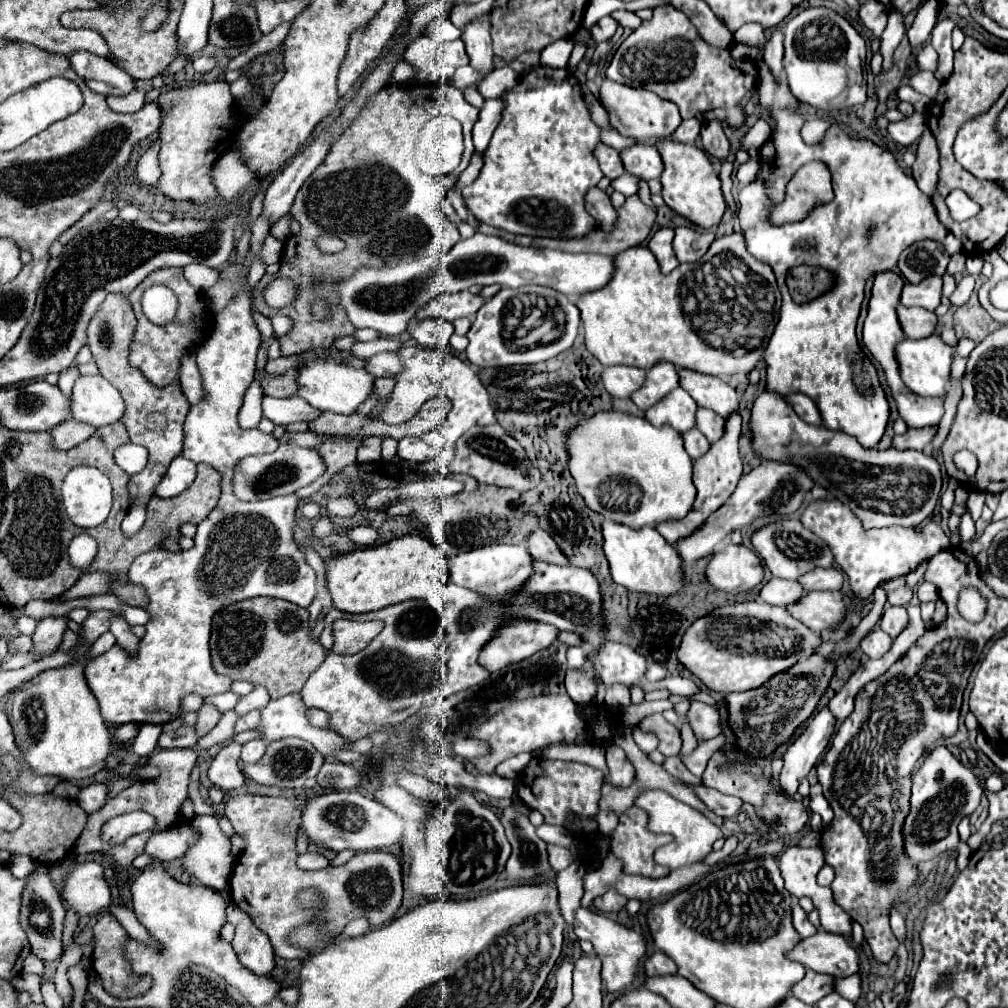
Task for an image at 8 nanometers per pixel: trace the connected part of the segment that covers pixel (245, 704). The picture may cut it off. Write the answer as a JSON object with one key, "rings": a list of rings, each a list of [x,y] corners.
{"rings":[[[254,685],[254,691],[244,695],[244,697],[240,697],[240,701],[238,701],[234,710],[241,717],[254,709],[263,709],[269,700],[270,695],[268,695],[266,687],[264,685]]]}

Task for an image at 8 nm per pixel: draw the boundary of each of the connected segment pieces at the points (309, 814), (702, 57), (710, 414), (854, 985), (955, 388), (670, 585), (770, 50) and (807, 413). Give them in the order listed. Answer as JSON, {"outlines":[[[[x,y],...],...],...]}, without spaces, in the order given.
{"outlines":[[[[334,791],[320,797],[310,797],[306,805],[300,809],[300,821],[296,825],[296,833],[292,829],[280,827],[286,835],[306,835],[310,843],[322,845],[332,851],[374,851],[390,847],[392,843],[400,841],[404,835],[404,821],[392,813],[382,803],[374,801],[372,797],[360,795],[356,791]]],[[[660,5],[654,9],[654,17],[642,21],[640,27],[634,29],[618,47],[610,67],[606,69],[606,77],[628,87],[654,91],[662,99],[676,103],[682,119],[696,117],[702,123],[722,119],[732,123],[732,127],[740,127],[746,113],[738,107],[738,101],[756,87],[758,69],[754,63],[734,61],[730,49],[706,43],[682,11],[672,5]]],[[[700,407],[696,419],[698,419],[698,429],[706,435],[706,439],[710,439],[710,443],[716,443],[716,439],[724,435],[724,419],[714,411]]],[[[854,973],[852,977],[844,977],[844,979],[838,979],[836,981],[836,993],[840,993],[842,997],[850,999],[850,1001],[856,1001],[862,993],[862,985],[860,985],[860,975]]],[[[962,379],[954,380],[950,383],[948,391],[946,393],[944,408],[945,413],[939,423],[939,430],[932,445],[936,449],[936,453],[940,451],[954,421],[954,417],[957,411],[957,405],[963,395]]],[[[614,521],[602,523],[604,553],[610,563],[614,583],[624,585],[628,591],[654,593],[654,595],[676,595],[684,587],[684,565],[680,553],[652,527],[632,531],[628,525]]],[[[774,29],[772,31],[772,37],[766,41],[766,47],[764,47],[764,61],[766,65],[776,73],[776,77],[784,77],[782,73],[782,31],[780,29]]],[[[790,393],[790,395],[786,395],[788,397],[788,403],[792,405],[792,409],[806,421],[806,423],[810,423],[810,425],[822,425],[822,419],[820,419],[820,411],[818,411],[818,407],[816,407],[816,403],[810,399],[810,397],[806,397],[806,395],[802,395],[802,393]]]]}

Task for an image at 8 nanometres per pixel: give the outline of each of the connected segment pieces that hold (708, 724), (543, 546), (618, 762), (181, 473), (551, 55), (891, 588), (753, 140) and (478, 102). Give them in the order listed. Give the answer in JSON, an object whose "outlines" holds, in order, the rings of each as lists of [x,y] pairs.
{"outlines":[[[[694,701],[690,705],[688,719],[690,719],[690,725],[692,725],[698,741],[712,739],[712,737],[716,737],[724,729],[720,713],[716,709],[712,709],[710,705],[700,703],[700,701]]],[[[542,529],[534,531],[532,537],[528,539],[528,551],[538,561],[546,561],[554,565],[568,565],[568,559],[564,559],[564,553],[560,551],[560,547],[556,547],[556,541],[552,539],[552,535]]],[[[618,745],[606,749],[606,763],[610,767],[610,775],[606,781],[616,787],[630,787],[634,781],[634,767],[624,755],[626,753]]],[[[178,455],[178,459],[170,463],[162,481],[156,485],[154,495],[158,497],[180,495],[184,489],[190,487],[194,477],[196,477],[196,463],[192,463],[190,459],[182,459],[182,455]]],[[[574,37],[558,39],[558,41],[550,43],[546,49],[542,49],[540,65],[546,65],[546,67],[566,67],[572,49],[574,49]]],[[[896,577],[882,583],[890,605],[908,605],[912,599],[912,589],[906,585],[906,577]]],[[[758,119],[757,122],[744,134],[741,144],[747,150],[751,146],[761,146],[768,140],[772,128],[766,121]]],[[[471,85],[463,89],[464,98],[473,106],[481,109],[484,104],[484,98],[478,93],[476,85]]]]}

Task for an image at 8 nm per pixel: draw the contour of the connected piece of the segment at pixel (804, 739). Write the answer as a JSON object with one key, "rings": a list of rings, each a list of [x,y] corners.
{"rings":[[[828,705],[806,721],[806,729],[788,745],[786,761],[780,775],[780,785],[786,795],[794,795],[798,789],[798,779],[806,777],[810,769],[816,765],[828,741],[836,731],[836,719],[830,713]]]}

